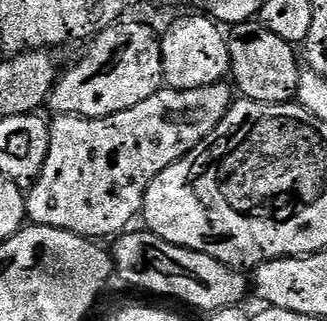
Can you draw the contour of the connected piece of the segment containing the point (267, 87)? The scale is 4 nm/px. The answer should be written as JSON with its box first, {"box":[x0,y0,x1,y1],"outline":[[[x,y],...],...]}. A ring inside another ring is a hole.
{"box":[229,22,303,102],"outline":[[[240,22],[229,31],[230,74],[237,93],[257,102],[289,102],[302,84],[303,67],[298,67],[300,54],[288,40],[280,40],[276,32],[268,32],[261,22]]]}

